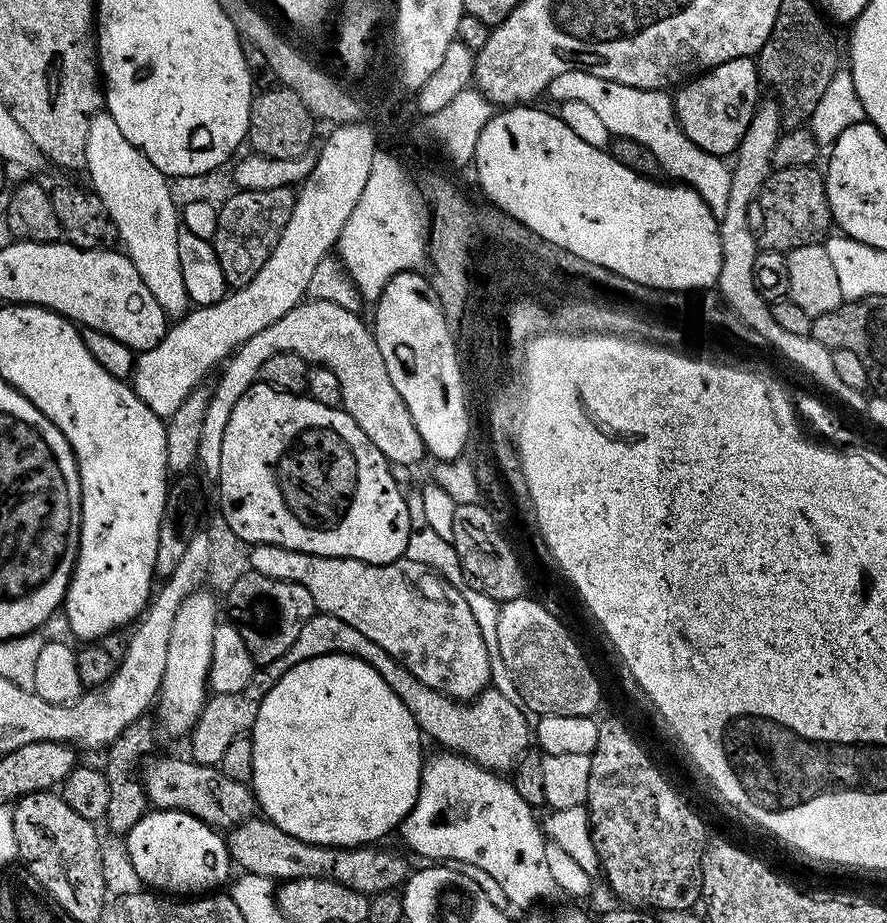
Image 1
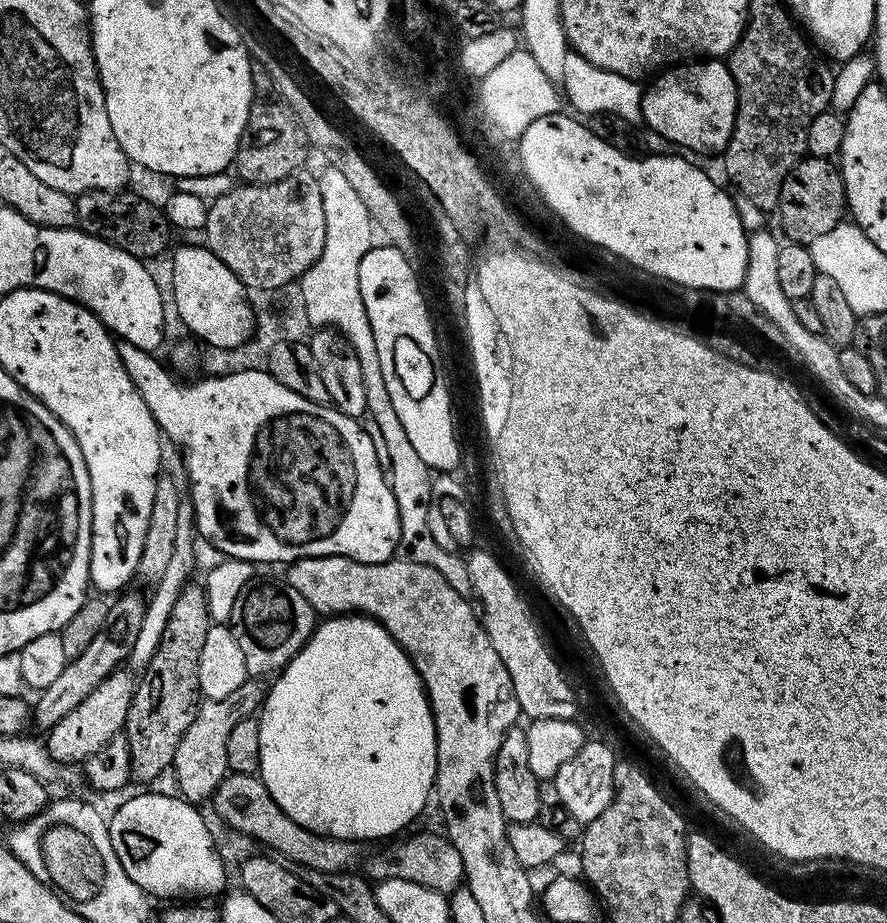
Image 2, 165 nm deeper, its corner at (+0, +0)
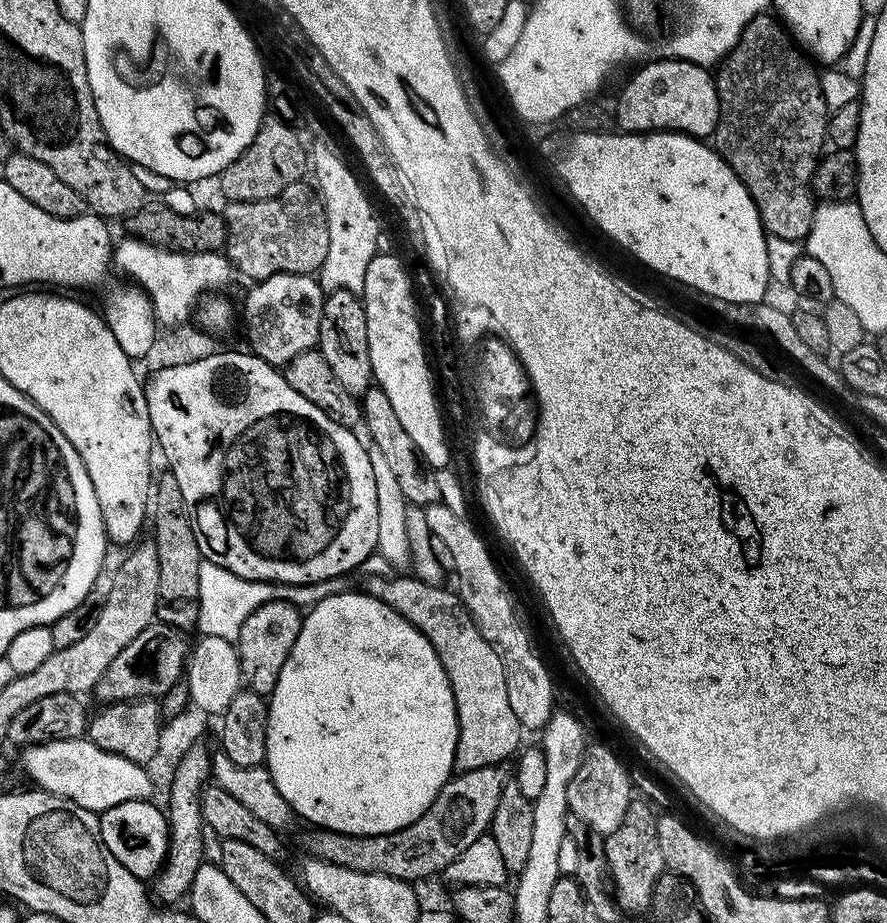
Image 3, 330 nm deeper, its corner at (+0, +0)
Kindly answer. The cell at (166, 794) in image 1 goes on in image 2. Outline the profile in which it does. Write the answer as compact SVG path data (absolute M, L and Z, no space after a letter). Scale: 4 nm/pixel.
M229 774L225 776L224 781L217 786L215 794L212 795L210 807L216 811L216 816L222 823L229 824L234 831L241 832L244 836L253 836L258 843L265 844L269 848L265 848L269 853L283 858L289 865L301 864L302 866L310 866L310 870L322 870L323 872L356 870L359 869L359 864L361 867L361 845L357 841L339 840L333 836L322 836L318 832L310 830L298 822L294 822L294 818L290 818L290 814L286 814L286 810L282 810L282 806L278 806L278 802L274 802L270 790L266 790L266 786L260 780L259 775L237 776Z

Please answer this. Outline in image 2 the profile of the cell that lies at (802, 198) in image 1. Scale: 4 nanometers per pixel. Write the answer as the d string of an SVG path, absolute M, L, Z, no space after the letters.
M805 155L782 182L778 213L780 212L780 224L788 235L785 237L791 243L811 246L814 238L830 234L830 230L834 230L834 226L845 219L847 203L839 167L831 159Z

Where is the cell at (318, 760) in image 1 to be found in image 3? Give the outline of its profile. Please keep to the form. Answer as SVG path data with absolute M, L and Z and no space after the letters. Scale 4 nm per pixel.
M353 590L343 592L342 594L334 594L328 596L322 602L312 605L307 609L306 615L300 622L300 633L294 642L294 646L290 650L290 654L286 658L286 666L282 666L282 670L278 674L278 682L274 686L270 699L267 701L268 706L268 733L266 734L266 750L268 758L266 767L268 775L271 776L274 786L278 790L278 794L282 794L282 798L286 798L286 802L292 807L293 813L297 817L300 816L304 820L309 820L309 825L316 828L329 828L332 832L345 832L351 836L369 836L370 834L386 834L394 830L402 830L406 826L410 826L410 822L414 822L423 812L434 802L434 798L442 790L442 786L447 782L454 772L456 763L456 743L460 741L460 727L458 726L458 718L456 717L456 707L454 706L454 694L452 687L448 681L446 670L442 666L442 662L438 658L438 654L434 650L434 646L430 646L430 642L423 636L420 631L410 622L406 622L406 618L402 618L402 614L398 614L390 606L386 606L386 602L382 602L378 598L369 596L367 591Z

